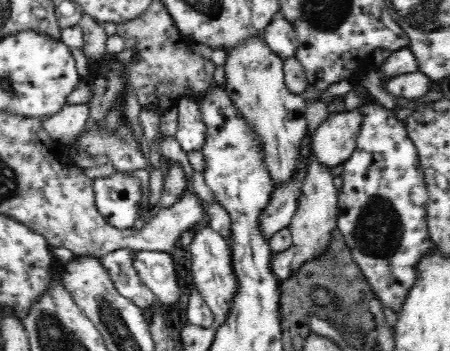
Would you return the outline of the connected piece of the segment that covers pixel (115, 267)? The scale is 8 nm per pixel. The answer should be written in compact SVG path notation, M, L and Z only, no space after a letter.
M129 249L116 250L101 257L101 262L108 268L118 292L129 298L136 306L146 310L155 304L157 298L138 277L130 253Z

